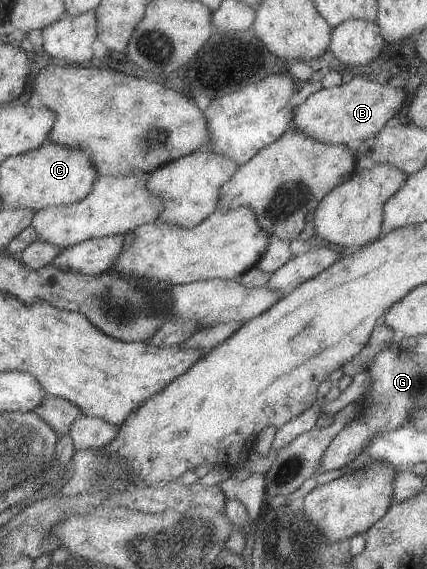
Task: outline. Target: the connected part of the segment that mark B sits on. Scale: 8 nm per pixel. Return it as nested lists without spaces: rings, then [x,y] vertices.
[[[355,75],[347,83],[321,88],[310,94],[303,103],[293,108],[291,123],[297,131],[301,131],[301,135],[307,135],[319,143],[355,145],[377,135],[387,120],[398,113],[405,95],[403,89],[395,89],[382,81],[371,81],[365,75]]]

